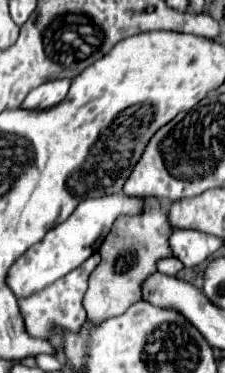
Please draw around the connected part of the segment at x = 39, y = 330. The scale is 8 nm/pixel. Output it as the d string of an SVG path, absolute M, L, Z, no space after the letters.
M95 252L95 256L89 256L79 268L75 268L71 274L59 278L57 282L53 282L51 286L47 286L43 292L37 292L35 296L27 298L27 300L19 300L19 308L23 312L23 320L27 326L27 332L35 338L47 338L49 330L53 324L77 332L81 328L81 324L87 318L87 312L83 308L83 296L87 290L87 278L93 272L93 268L97 268L99 264L99 254Z

